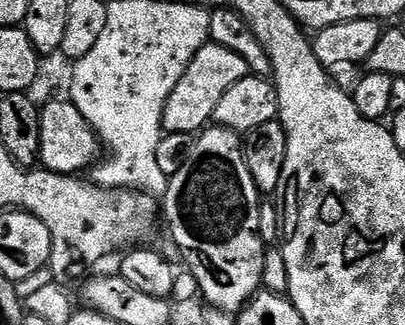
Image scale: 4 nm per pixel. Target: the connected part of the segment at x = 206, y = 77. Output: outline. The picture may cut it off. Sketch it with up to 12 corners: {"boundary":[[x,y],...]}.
{"boundary":[[203,45],[166,99],[163,132],[199,134],[246,61]]}

